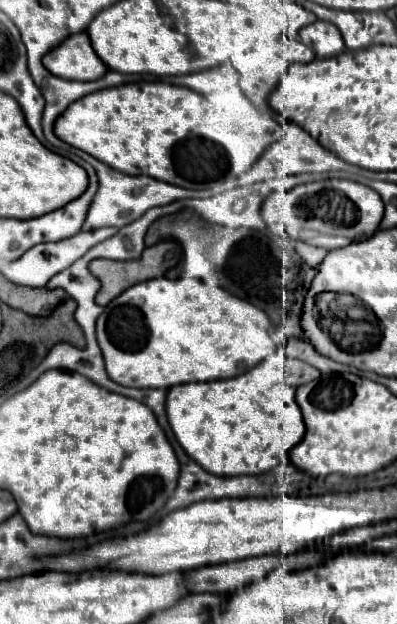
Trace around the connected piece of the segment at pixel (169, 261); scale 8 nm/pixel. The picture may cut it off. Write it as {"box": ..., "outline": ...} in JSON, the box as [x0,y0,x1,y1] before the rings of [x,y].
{"box":[89,241,181,305],"outline":[[[159,241],[157,245],[153,247],[147,247],[143,251],[143,255],[139,259],[133,259],[133,261],[111,261],[111,259],[95,259],[89,263],[89,271],[101,281],[101,289],[95,297],[97,305],[107,305],[113,297],[117,297],[119,293],[123,293],[125,289],[129,289],[129,285],[135,285],[135,283],[141,283],[141,281],[147,281],[147,279],[153,279],[153,277],[163,277],[167,269],[175,267],[181,259],[181,247],[179,243],[175,241]]]}

